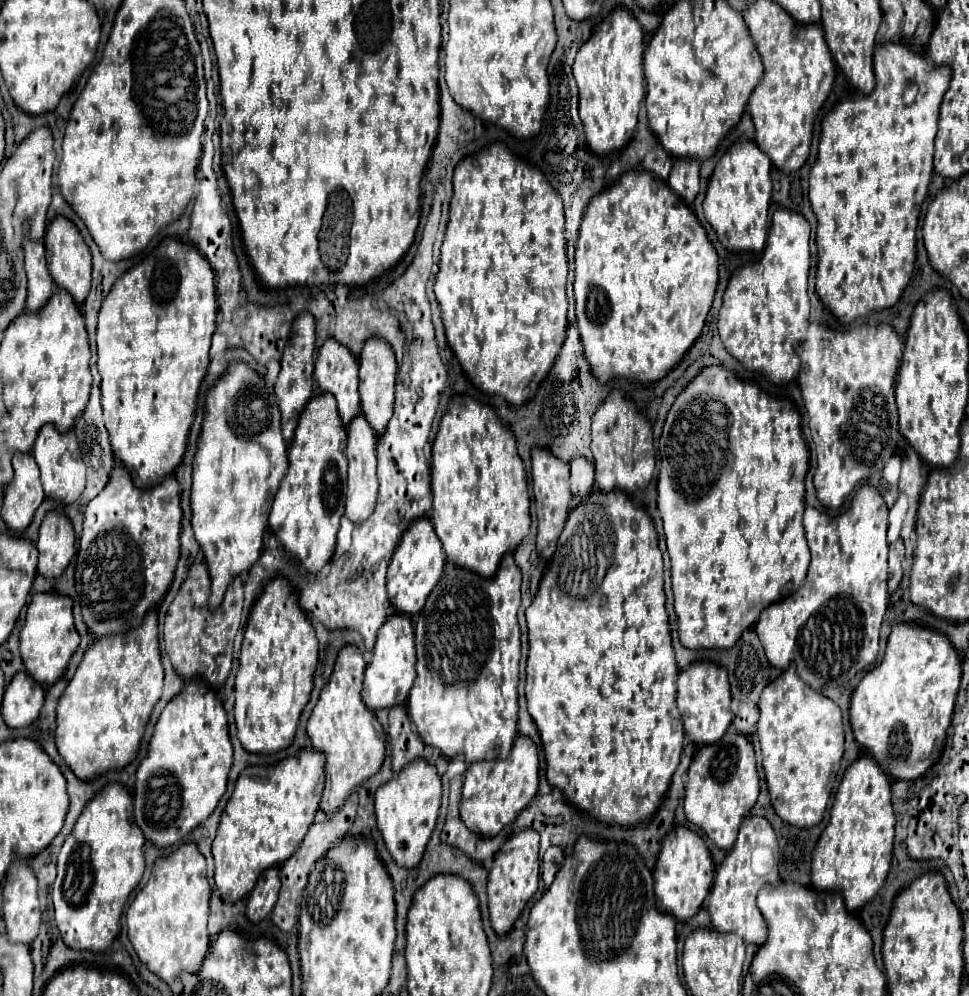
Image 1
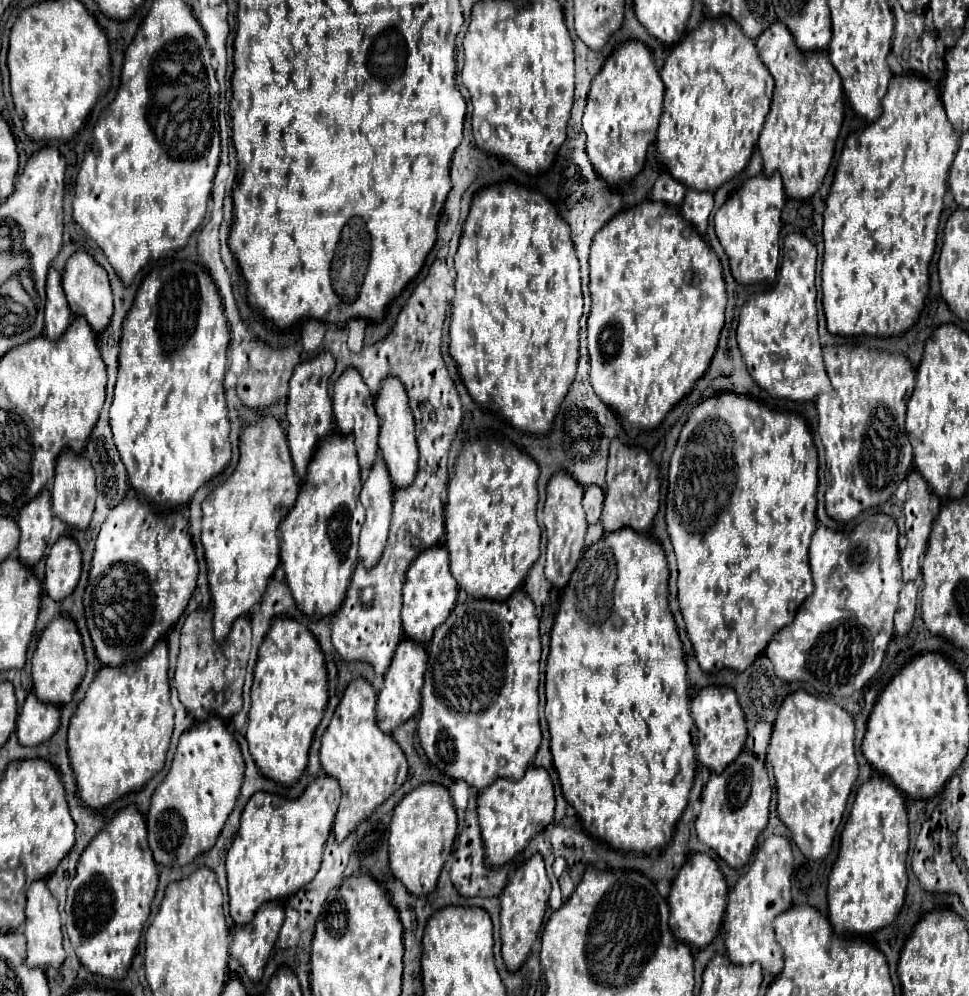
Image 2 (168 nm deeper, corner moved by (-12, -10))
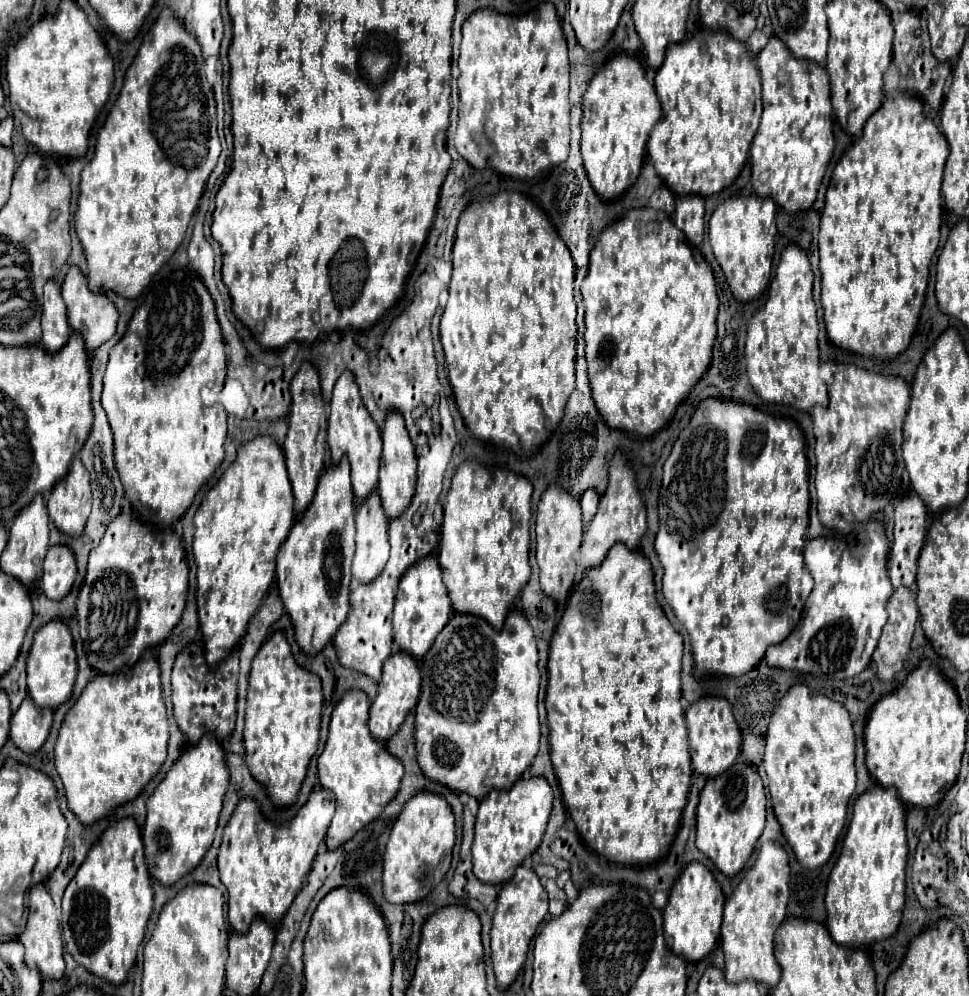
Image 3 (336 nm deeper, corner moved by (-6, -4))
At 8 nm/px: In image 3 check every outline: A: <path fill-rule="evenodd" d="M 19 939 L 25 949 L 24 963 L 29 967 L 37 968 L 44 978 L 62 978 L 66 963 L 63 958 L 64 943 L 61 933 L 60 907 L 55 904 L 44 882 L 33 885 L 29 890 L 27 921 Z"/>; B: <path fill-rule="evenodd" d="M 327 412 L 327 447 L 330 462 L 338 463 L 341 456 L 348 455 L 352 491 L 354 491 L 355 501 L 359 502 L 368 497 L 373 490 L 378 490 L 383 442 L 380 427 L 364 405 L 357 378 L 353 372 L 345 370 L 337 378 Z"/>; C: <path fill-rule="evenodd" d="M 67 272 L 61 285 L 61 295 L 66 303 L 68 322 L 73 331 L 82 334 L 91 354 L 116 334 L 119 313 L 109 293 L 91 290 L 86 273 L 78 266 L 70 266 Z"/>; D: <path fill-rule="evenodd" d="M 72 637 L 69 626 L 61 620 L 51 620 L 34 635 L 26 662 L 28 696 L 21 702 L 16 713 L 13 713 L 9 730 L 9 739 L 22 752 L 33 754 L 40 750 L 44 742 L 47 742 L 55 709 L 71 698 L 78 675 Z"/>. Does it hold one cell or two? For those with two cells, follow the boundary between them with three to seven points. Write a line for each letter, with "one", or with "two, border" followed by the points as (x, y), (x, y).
A: one
B: one
C: one
D: two, border (29, 694), (29, 697), (38, 705), (47, 706), (54, 710)

